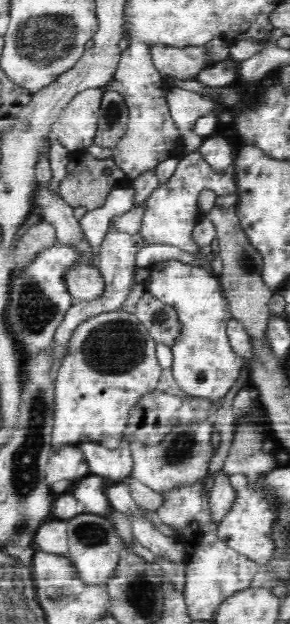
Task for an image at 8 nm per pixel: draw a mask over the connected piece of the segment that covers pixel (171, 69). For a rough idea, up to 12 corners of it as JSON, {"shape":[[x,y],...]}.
{"shape":[[154,45],[161,75],[182,81],[212,63],[205,45],[178,49]]}

